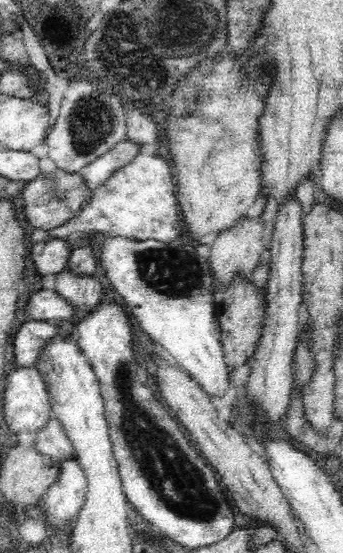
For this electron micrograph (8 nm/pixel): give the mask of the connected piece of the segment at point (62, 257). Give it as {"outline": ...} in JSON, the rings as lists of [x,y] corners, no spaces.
{"outline":[[[51,238],[49,240],[32,243],[30,250],[31,262],[39,276],[59,274],[67,267],[70,260],[71,249],[64,238]]]}

